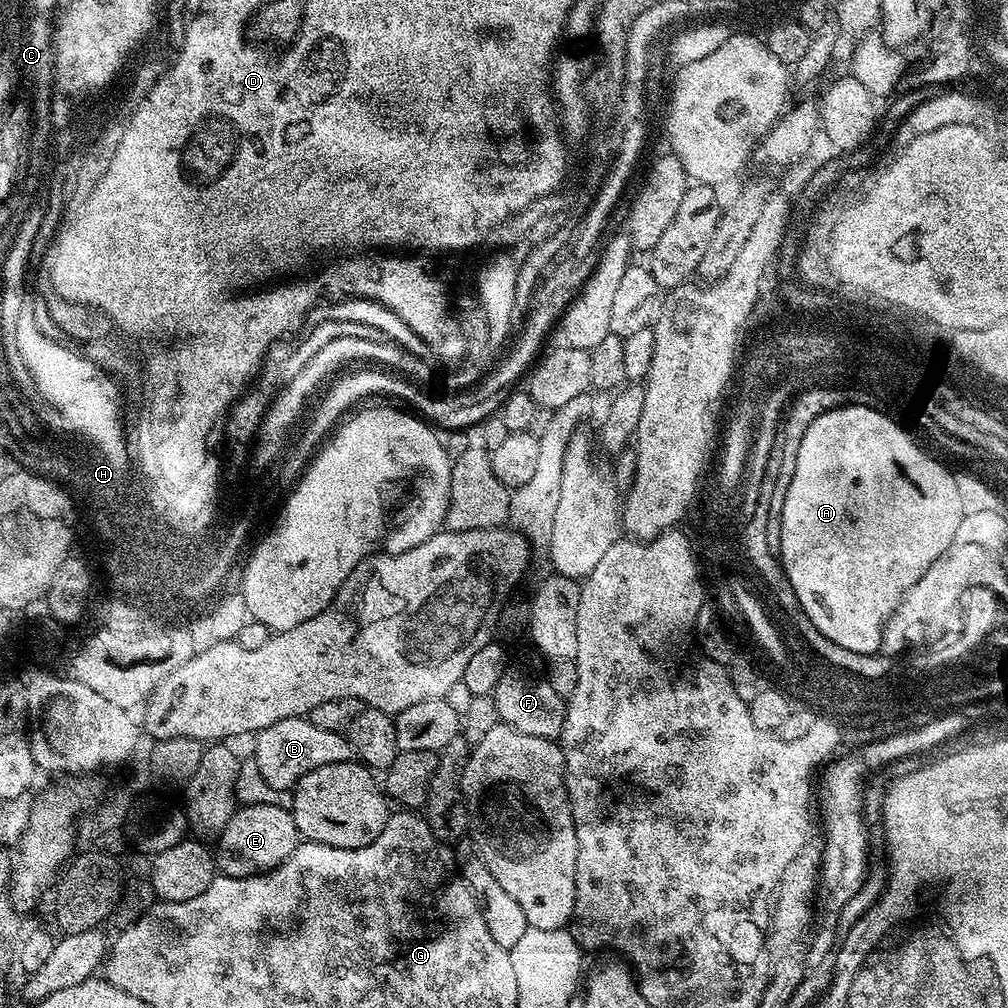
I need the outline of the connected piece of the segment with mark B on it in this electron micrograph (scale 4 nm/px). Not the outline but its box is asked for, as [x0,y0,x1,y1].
[251,716,354,790]

